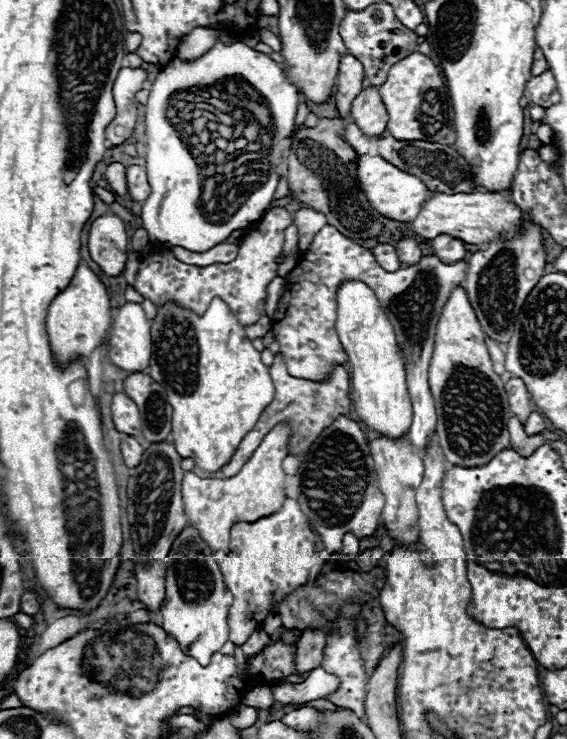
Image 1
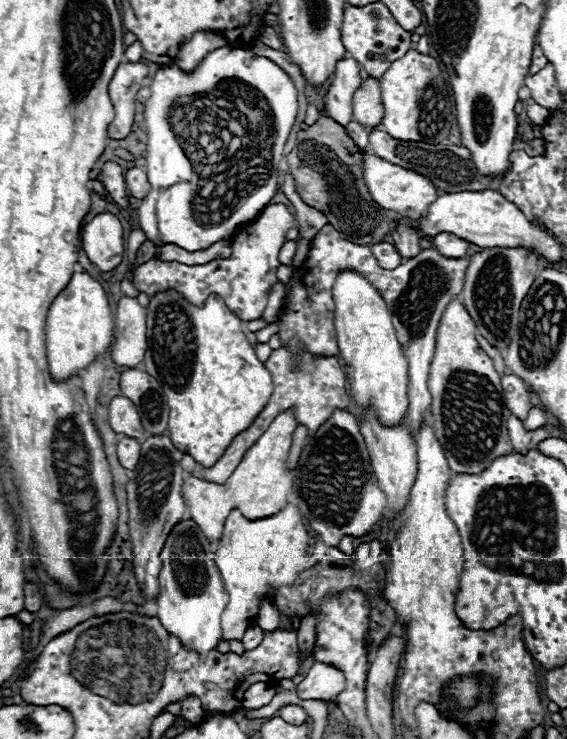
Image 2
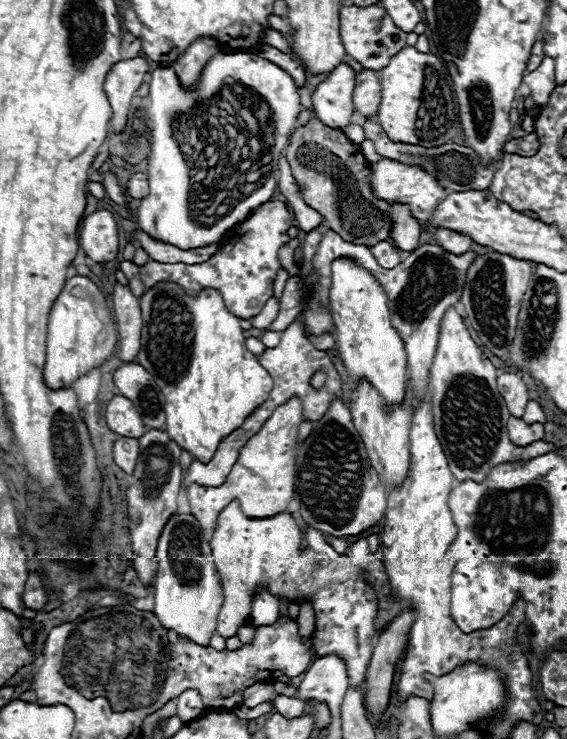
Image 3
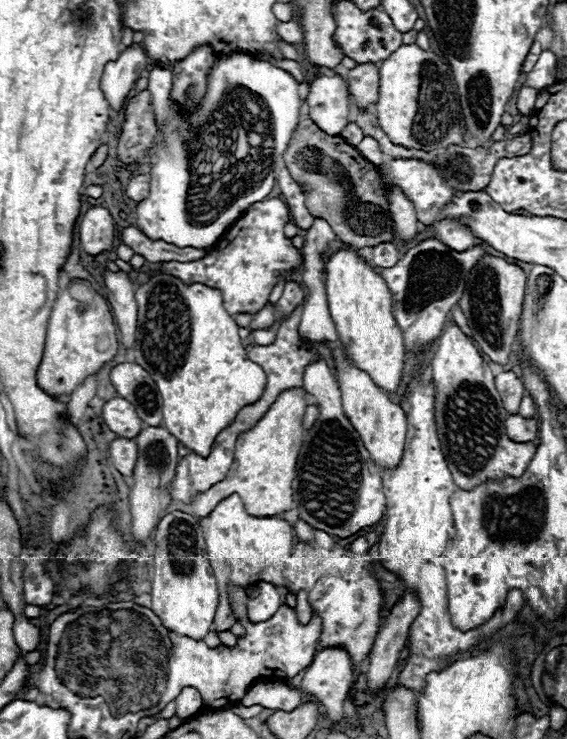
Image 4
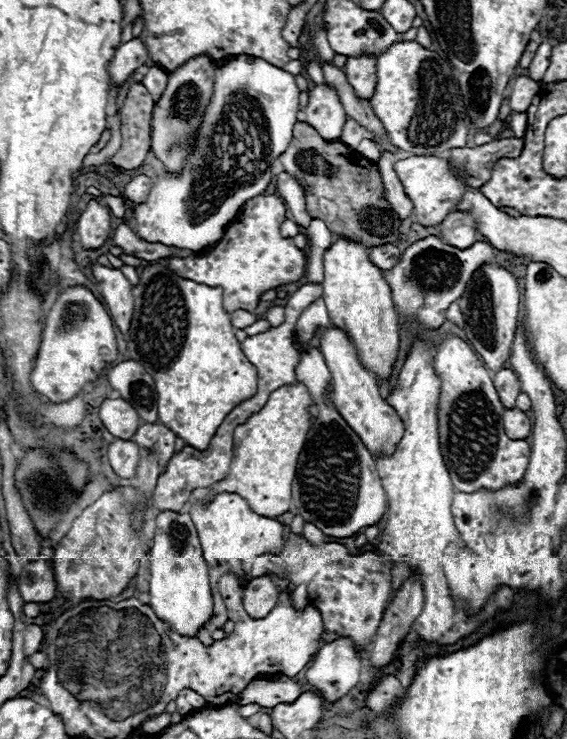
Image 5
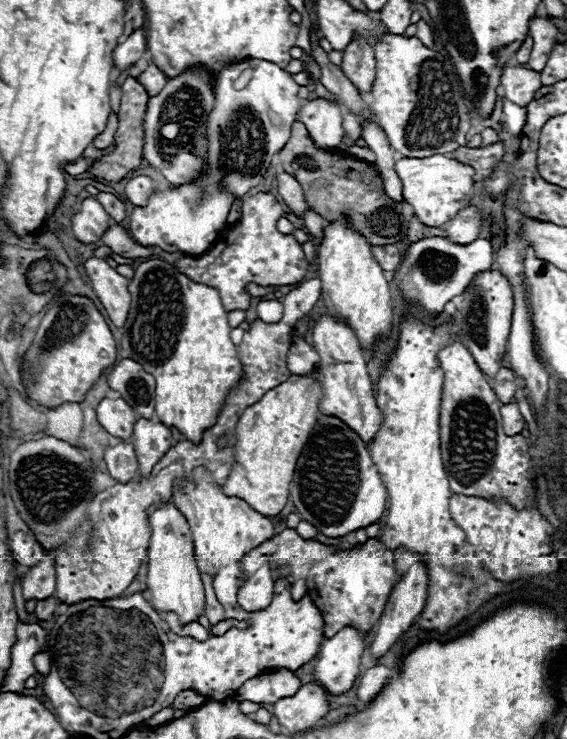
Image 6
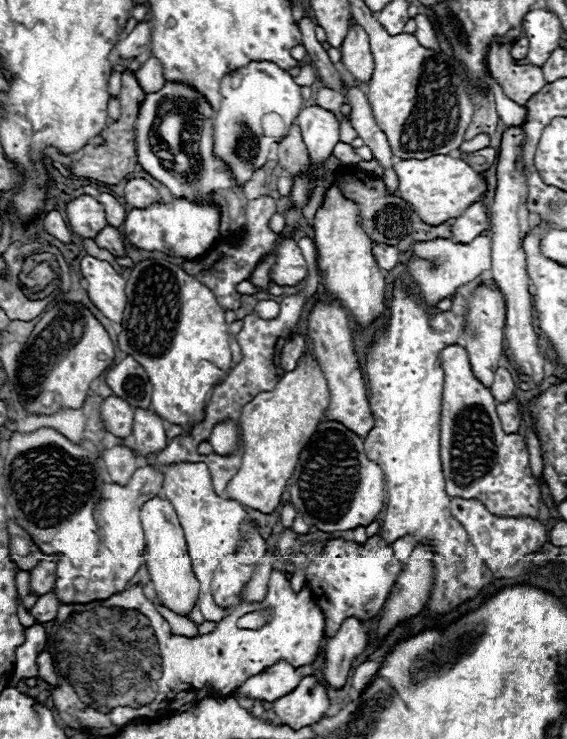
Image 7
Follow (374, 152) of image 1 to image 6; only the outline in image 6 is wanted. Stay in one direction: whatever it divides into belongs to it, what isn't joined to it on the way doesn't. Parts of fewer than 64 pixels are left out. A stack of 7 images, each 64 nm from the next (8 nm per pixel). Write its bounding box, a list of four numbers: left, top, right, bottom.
[342,112,360,144]

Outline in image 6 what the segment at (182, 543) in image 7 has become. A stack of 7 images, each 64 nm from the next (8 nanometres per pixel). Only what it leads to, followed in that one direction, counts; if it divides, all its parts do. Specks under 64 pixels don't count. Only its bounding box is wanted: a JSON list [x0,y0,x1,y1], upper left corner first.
[148,504,204,624]

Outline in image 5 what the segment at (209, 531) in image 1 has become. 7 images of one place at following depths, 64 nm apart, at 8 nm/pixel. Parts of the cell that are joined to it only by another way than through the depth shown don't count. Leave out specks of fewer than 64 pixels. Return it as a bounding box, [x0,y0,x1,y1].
[210,382,314,518]

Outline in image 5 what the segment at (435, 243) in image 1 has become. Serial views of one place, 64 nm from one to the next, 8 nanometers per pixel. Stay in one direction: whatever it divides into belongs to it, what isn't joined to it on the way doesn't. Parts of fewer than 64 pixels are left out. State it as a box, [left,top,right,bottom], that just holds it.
[436,212,478,248]

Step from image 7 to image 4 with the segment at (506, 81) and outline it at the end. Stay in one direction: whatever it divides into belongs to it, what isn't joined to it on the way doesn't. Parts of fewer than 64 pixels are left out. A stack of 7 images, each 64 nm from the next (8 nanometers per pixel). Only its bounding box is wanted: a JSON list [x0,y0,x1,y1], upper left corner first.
[516,84,538,116]

